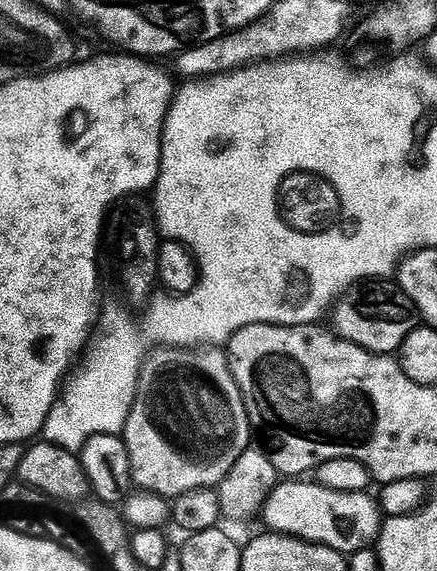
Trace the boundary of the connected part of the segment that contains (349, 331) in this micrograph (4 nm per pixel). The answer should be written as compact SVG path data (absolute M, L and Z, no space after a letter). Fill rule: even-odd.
M359 285L348 291L330 312L330 326L334 334L367 351L375 351L378 355L391 355L398 352L405 337L409 337L409 333L413 333L420 326L421 316L413 301L398 286L379 286L383 285Z

